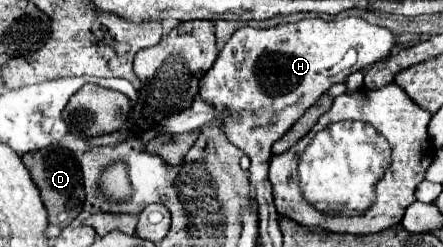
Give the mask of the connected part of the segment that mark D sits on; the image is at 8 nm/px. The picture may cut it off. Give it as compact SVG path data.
M47 147L47 149L25 153L23 163L27 171L31 173L33 183L41 191L41 201L49 213L49 223L57 227L71 225L71 221L81 213L83 201L85 201L85 191L81 183L81 167L79 167L77 157L69 149Z

